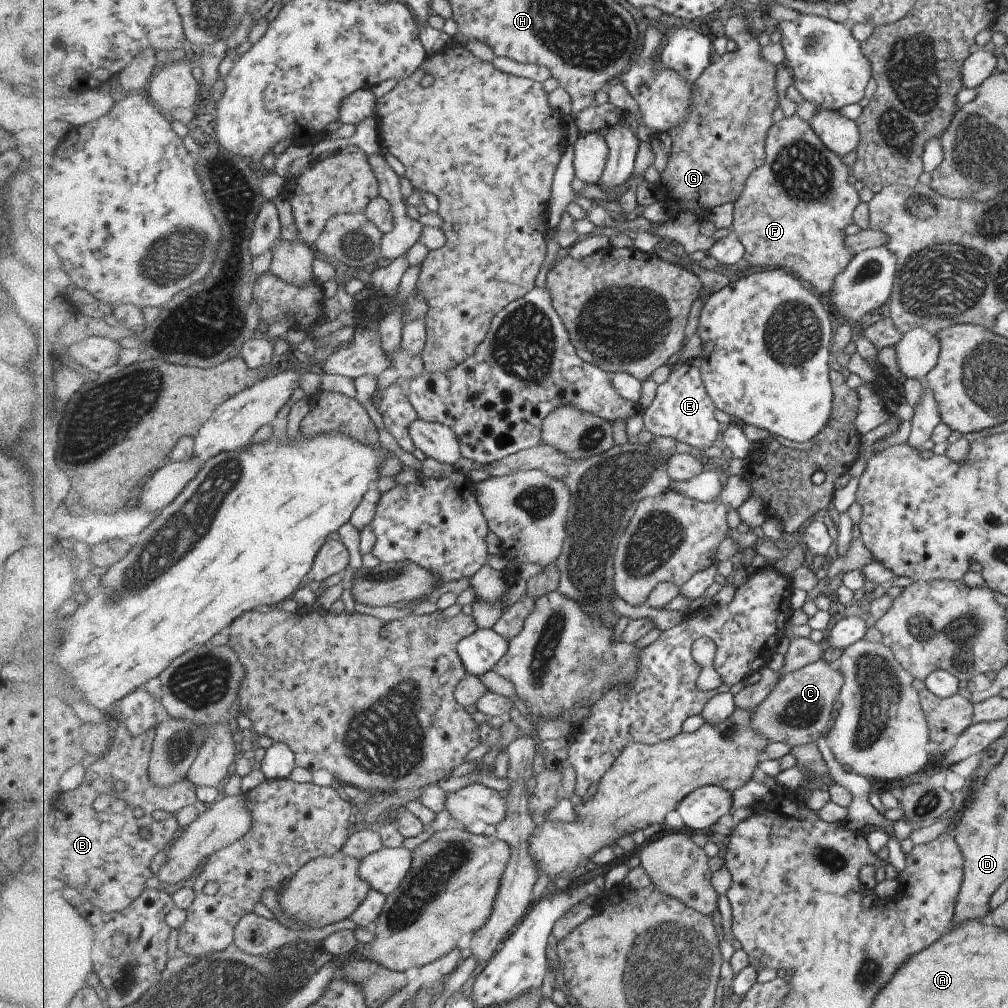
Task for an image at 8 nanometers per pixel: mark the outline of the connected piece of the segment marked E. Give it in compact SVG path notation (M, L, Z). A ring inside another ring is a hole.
M694 361L688 366L673 367L668 380L659 386L657 397L644 416L645 432L682 440L682 443L690 444L709 465L711 459L707 458L705 454L708 454L710 448L714 448L722 429L716 412L718 412L718 408L708 393L700 364ZM700 450L704 452L704 455L699 453Z

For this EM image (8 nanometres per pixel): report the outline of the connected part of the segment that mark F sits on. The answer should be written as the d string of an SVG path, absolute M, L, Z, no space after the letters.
M796 114L778 122L770 132L767 144L766 166L753 172L753 176L746 187L745 194L735 203L734 232L742 239L742 242L747 248L746 259L750 266L760 266L764 270L768 270L769 268L772 268L772 270L774 270L774 268L784 268L784 270L789 270L792 274L796 274L802 282L810 282L818 292L822 292L822 296L828 297L830 290L834 288L834 280L842 274L842 270L847 268L850 264L850 260L854 258L854 254L852 254L852 252L844 246L844 242L842 242L842 240L844 240L844 232L842 232L842 230L844 230L844 226L852 224L852 214L854 214L854 210L857 210L858 202L860 202L858 192L856 192L856 190L850 186L850 182L848 182L848 166L840 160L838 154L826 148L821 138L814 134L814 129L810 128L810 124L808 124L806 120L802 120L802 116Z

